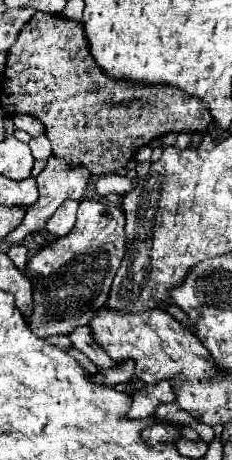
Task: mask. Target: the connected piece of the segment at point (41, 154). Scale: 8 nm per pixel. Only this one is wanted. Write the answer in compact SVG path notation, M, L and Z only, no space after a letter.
M41 134L37 138L31 138L29 148L31 148L31 154L33 154L35 160L47 160L51 156L51 144L49 144L45 134Z

